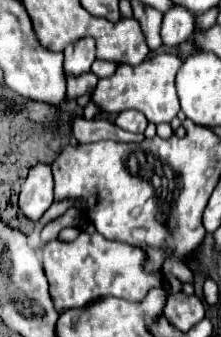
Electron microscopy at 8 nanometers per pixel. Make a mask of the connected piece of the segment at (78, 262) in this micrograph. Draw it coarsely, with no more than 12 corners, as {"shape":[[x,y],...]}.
{"shape":[[82,232],[42,248],[58,312],[140,302],[162,274],[140,246]]}

